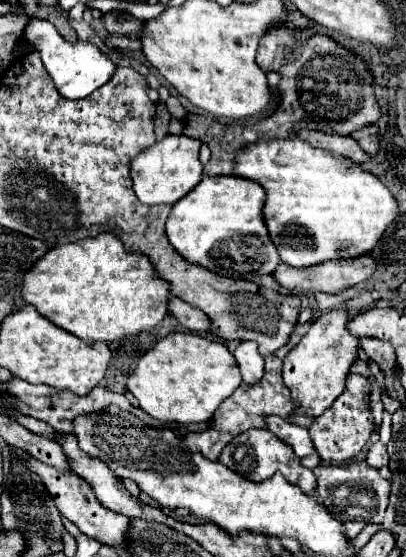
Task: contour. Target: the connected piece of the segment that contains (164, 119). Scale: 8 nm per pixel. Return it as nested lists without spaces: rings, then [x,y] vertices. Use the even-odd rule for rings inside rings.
[[[158,104],[156,106],[156,116],[154,116],[154,134],[156,134],[156,138],[164,138],[168,134],[168,120],[170,120],[168,110],[162,104]]]

